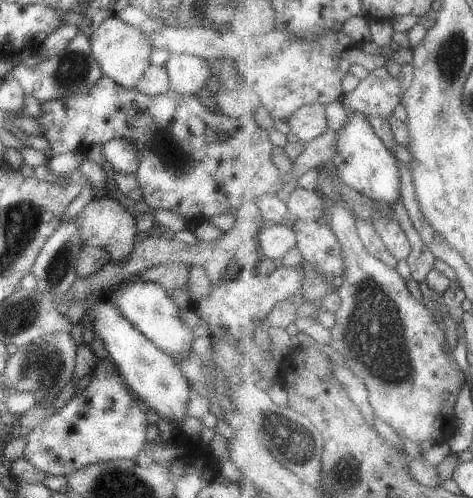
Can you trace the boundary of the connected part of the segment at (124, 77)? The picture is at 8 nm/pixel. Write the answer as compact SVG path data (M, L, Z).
M112 16L94 30L89 40L92 56L98 62L103 75L123 88L135 89L138 80L150 66L150 57L154 49L142 32L119 17Z

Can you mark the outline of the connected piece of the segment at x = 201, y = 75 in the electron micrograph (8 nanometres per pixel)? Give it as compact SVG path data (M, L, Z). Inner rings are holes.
M170 53L165 68L170 91L180 96L198 97L198 93L213 81L210 62L193 55Z

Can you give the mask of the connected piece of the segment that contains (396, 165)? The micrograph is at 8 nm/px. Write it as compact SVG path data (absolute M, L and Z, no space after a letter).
M356 111L349 116L344 128L340 131L339 154L334 156L334 163L338 166L340 176L348 186L356 188L367 198L374 201L386 202L390 205L404 200L402 194L402 170L400 160L392 148L382 140L368 115Z

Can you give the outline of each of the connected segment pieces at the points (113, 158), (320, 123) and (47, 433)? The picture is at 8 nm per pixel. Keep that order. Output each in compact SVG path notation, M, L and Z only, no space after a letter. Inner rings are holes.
M112 138L101 146L104 160L110 164L111 173L122 172L135 176L139 170L139 158L136 148L126 138Z
M312 104L304 106L288 120L291 131L307 144L323 136L328 127L328 105Z
M104 356L90 384L79 390L62 409L50 411L32 430L25 430L24 459L40 472L66 477L70 472L97 463L136 457L147 444L147 415L129 391L111 360Z

